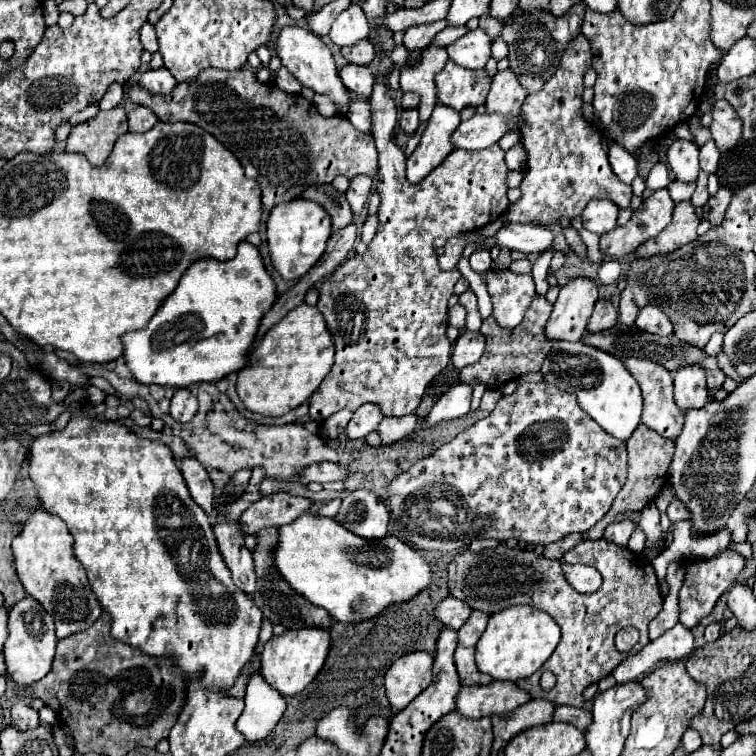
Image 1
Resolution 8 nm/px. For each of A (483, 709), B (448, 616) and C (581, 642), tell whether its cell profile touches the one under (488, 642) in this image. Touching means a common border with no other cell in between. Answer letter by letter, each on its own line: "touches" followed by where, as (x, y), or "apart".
A: touches (505, 681)
B: apart
C: touches (550, 617)

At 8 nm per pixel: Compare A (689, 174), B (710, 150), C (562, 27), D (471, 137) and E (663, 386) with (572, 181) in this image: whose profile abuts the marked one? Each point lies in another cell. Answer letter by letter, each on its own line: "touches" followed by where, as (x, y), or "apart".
A: apart
B: apart
C: touches (558, 64)
D: touches (521, 122)
E: apart

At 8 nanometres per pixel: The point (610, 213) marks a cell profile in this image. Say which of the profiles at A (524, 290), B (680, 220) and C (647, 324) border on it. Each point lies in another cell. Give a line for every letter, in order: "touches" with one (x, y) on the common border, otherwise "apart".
A: apart
B: apart
C: apart

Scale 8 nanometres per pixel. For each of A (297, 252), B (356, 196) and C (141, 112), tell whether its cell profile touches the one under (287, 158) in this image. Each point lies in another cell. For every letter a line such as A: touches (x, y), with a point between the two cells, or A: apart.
A: touches (283, 202)
B: touches (364, 175)
C: touches (147, 107)

